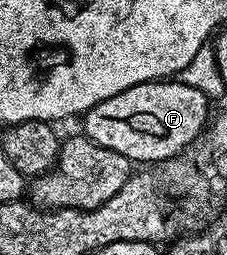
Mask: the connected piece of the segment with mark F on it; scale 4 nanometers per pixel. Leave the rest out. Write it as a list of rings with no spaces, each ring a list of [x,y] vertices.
[[[164,79],[161,81],[146,81],[137,87],[129,87],[123,89],[121,95],[113,95],[106,97],[101,103],[97,103],[97,107],[93,107],[88,113],[82,114],[81,121],[83,121],[83,129],[81,129],[82,136],[87,137],[93,143],[97,143],[101,147],[109,147],[109,151],[117,151],[121,155],[125,155],[132,161],[132,163],[154,163],[157,161],[168,161],[170,157],[175,157],[178,153],[182,153],[194,146],[195,142],[199,140],[201,134],[206,130],[209,124],[209,116],[207,117],[207,106],[209,106],[208,98],[195,87],[186,86],[185,83],[178,79]]]

